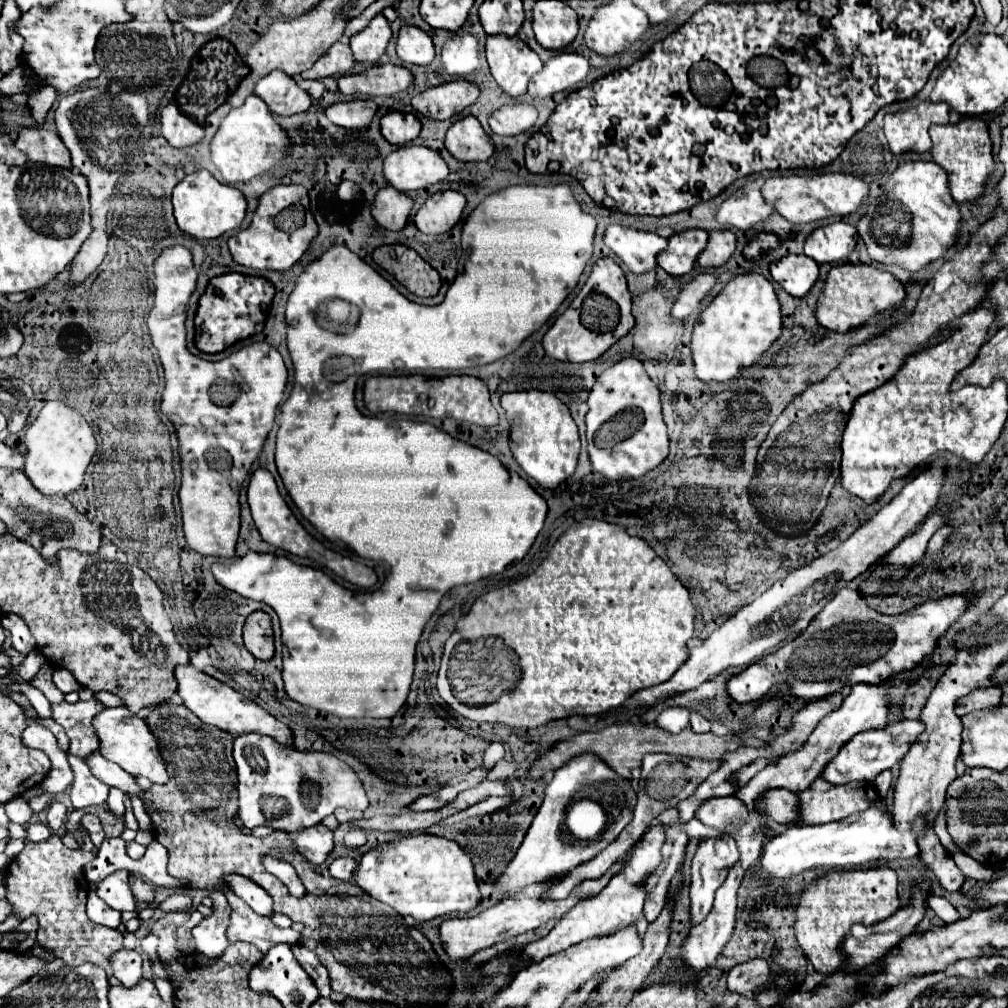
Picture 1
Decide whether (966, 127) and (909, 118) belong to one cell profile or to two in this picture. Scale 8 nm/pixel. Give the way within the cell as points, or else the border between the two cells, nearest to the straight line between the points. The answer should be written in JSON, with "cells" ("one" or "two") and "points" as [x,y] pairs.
{"cells":"two","points":[[931,150],[931,137],[929,134],[929,128],[935,124],[947,125],[949,123]]}

